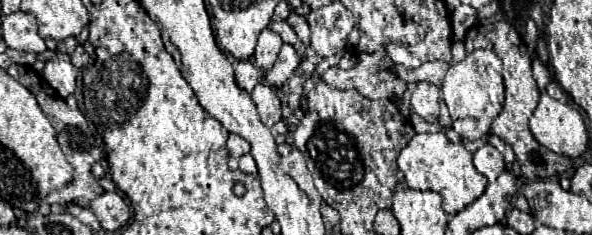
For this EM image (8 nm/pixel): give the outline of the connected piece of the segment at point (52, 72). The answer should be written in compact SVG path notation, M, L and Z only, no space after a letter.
M55 50L55 56L45 62L43 68L45 82L61 96L67 98L76 88L77 68L65 50Z

